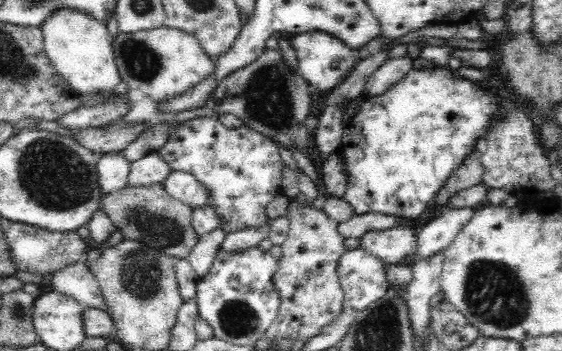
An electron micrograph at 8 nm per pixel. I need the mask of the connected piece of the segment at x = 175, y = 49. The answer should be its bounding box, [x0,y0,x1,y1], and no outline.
[113,25,217,102]

